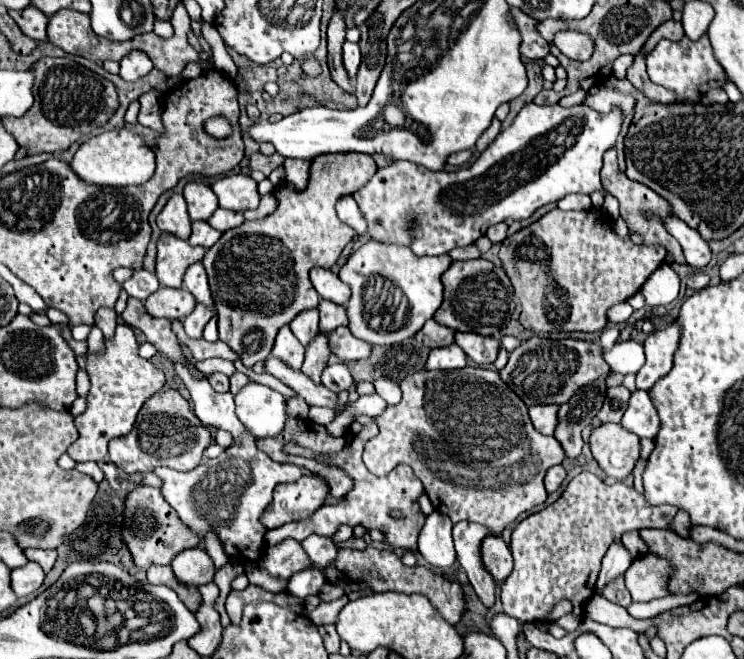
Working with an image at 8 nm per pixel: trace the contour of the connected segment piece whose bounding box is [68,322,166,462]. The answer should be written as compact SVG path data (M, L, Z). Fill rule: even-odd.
M118 324L116 332L110 340L104 340L104 354L102 356L88 356L86 370L90 376L90 392L86 396L88 406L80 416L74 416L74 424L80 432L78 440L68 448L68 456L74 462L100 462L108 454L108 442L118 436L126 436L136 422L136 416L142 404L162 390L166 384L164 372L156 368L150 360L142 360L138 356L138 342L134 332L128 324Z

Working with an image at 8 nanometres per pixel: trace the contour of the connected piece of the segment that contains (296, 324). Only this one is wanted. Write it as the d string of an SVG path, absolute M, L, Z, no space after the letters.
M318 308L300 312L292 322L290 328L294 332L294 336L302 342L302 346L306 346L316 334L318 334Z

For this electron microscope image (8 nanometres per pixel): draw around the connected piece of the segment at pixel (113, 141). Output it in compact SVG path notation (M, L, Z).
M128 128L102 132L88 142L84 142L78 152L74 154L74 160L70 162L72 170L90 184L108 184L108 186L132 186L132 184L144 184L152 178L156 168L156 154L154 148L146 144L146 140L140 134L134 134Z

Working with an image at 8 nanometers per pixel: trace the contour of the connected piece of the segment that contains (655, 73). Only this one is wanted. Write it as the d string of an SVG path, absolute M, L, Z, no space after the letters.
M686 36L680 42L660 40L658 46L648 54L648 76L654 84L660 84L660 86L676 92L678 96L686 96L686 98L704 96L710 88L722 86L726 80L724 70L720 68L718 60L712 54L708 36L702 36L696 42L692 42Z

